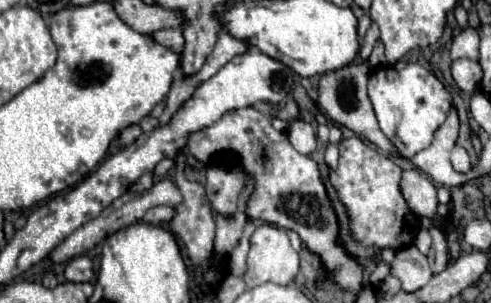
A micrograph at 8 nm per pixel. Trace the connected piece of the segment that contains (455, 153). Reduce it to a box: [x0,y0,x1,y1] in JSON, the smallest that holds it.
[452,146,470,172]

